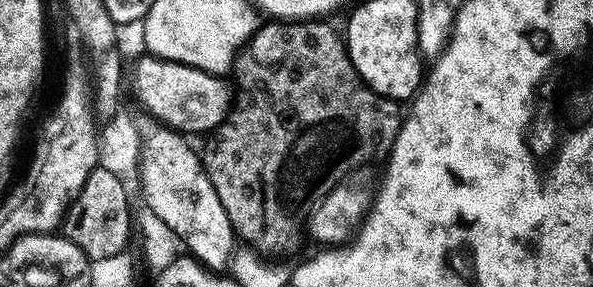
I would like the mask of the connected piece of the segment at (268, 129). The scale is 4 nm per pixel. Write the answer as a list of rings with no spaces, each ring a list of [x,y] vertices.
[[[269,20],[267,24],[258,25],[252,38],[242,46],[237,59],[233,62],[231,71],[232,77],[237,77],[235,82],[235,97],[229,114],[221,125],[208,135],[209,151],[204,152],[203,161],[205,168],[209,172],[209,179],[214,188],[217,189],[219,200],[226,208],[232,207],[233,198],[229,195],[229,166],[261,166],[261,183],[257,190],[261,193],[261,206],[245,206],[238,214],[232,215],[233,233],[244,245],[254,249],[262,256],[269,254],[293,254],[301,246],[301,241],[307,238],[307,223],[313,209],[329,195],[335,187],[342,181],[341,178],[352,166],[361,166],[364,162],[369,162],[372,158],[384,159],[392,150],[395,140],[401,131],[403,121],[403,106],[400,102],[394,102],[392,98],[385,98],[382,94],[376,94],[367,83],[359,76],[357,69],[351,64],[349,59],[349,47],[345,45],[345,39],[340,33],[337,34],[328,26],[328,21],[280,21]]]

